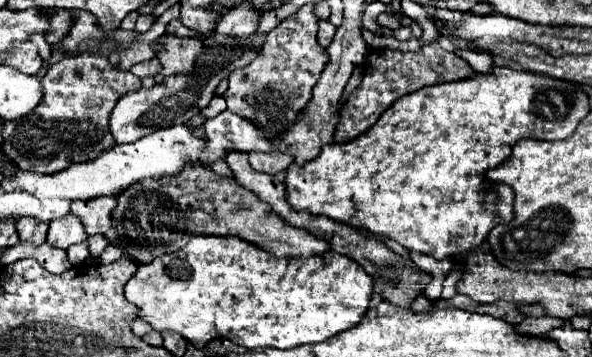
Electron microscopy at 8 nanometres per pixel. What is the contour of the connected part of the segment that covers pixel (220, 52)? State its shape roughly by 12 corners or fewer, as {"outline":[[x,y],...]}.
{"outline":[[212,32],[192,72],[128,92],[110,130],[118,144],[184,124],[222,78],[246,68],[266,34]]}

